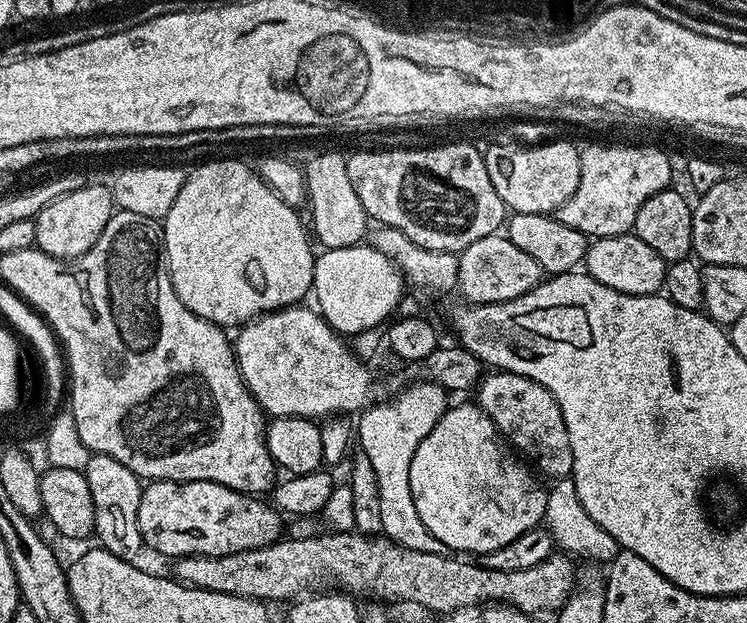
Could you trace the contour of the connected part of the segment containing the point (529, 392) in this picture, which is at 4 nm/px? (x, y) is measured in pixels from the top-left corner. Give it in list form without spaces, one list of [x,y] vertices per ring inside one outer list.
[[[492,370],[481,379],[478,387],[475,389],[474,400],[475,403],[479,404],[481,410],[494,422],[497,433],[503,439],[505,436],[517,448],[517,450],[515,449],[517,453],[525,452],[529,456],[527,459],[537,469],[540,467],[546,475],[552,476],[551,478],[571,477],[572,451],[570,450],[570,438],[566,430],[566,422],[562,418],[562,410],[558,406],[558,402],[550,394],[550,390],[538,386],[538,382],[534,382],[522,374]]]

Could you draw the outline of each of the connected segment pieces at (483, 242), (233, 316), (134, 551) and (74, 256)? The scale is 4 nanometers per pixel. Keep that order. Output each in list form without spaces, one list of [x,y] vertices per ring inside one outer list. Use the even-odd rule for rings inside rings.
[[[493,234],[486,238],[478,238],[478,242],[470,242],[457,255],[457,272],[455,291],[465,296],[472,306],[485,304],[501,304],[503,300],[513,300],[526,294],[545,279],[546,273],[530,254],[518,250],[507,235]]]
[[[215,160],[195,165],[185,175],[182,190],[178,190],[174,206],[170,206],[162,221],[164,254],[178,298],[182,298],[193,314],[225,330],[239,329],[266,312],[299,305],[303,301],[300,299],[311,293],[316,265],[316,256],[312,252],[314,244],[309,229],[306,224],[304,229],[296,213],[299,211],[278,198],[255,167],[247,168],[246,165],[244,160]]]
[[[89,455],[88,465],[83,468],[86,482],[90,486],[90,498],[94,498],[96,511],[95,539],[110,554],[123,560],[135,561],[140,548],[145,547],[142,534],[138,530],[138,502],[142,491],[140,477],[134,475],[122,462],[109,456]]]
[[[84,184],[73,192],[53,195],[47,206],[36,217],[36,247],[59,260],[77,260],[106,230],[114,211],[111,187],[100,184]]]

